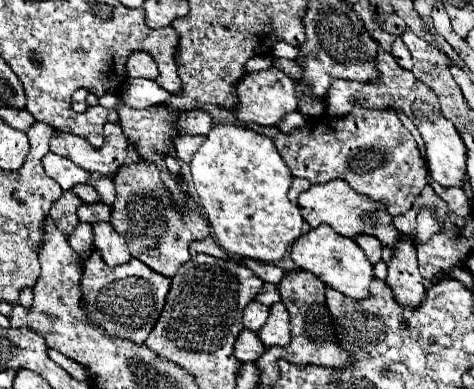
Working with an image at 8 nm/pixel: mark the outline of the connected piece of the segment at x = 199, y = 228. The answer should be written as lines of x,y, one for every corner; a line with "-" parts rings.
136,162
132,166
122,166
114,178
116,184
116,202
112,210
110,224
122,234
128,242
130,254
144,264
148,264
154,272
172,278
182,264
190,260
188,246
192,240
200,240
210,236
208,222
202,218
196,202
192,198
184,204
184,216
178,214
176,204
168,196
170,192
164,188
160,180
160,172
152,162

